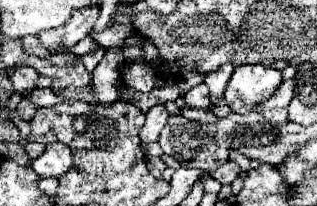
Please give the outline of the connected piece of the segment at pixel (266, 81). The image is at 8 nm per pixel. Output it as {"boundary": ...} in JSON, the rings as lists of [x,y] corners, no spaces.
{"boundary":[[[258,64],[238,66],[226,86],[224,100],[236,114],[254,110],[254,102],[264,102],[282,84],[282,70]]]}

